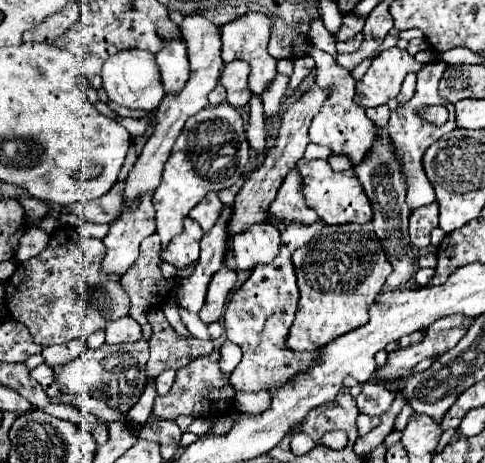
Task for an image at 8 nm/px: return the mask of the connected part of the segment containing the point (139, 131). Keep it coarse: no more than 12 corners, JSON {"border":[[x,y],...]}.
{"border":[[149,115],[141,119],[121,119],[117,121],[131,133],[139,137],[147,131],[151,123]]}

